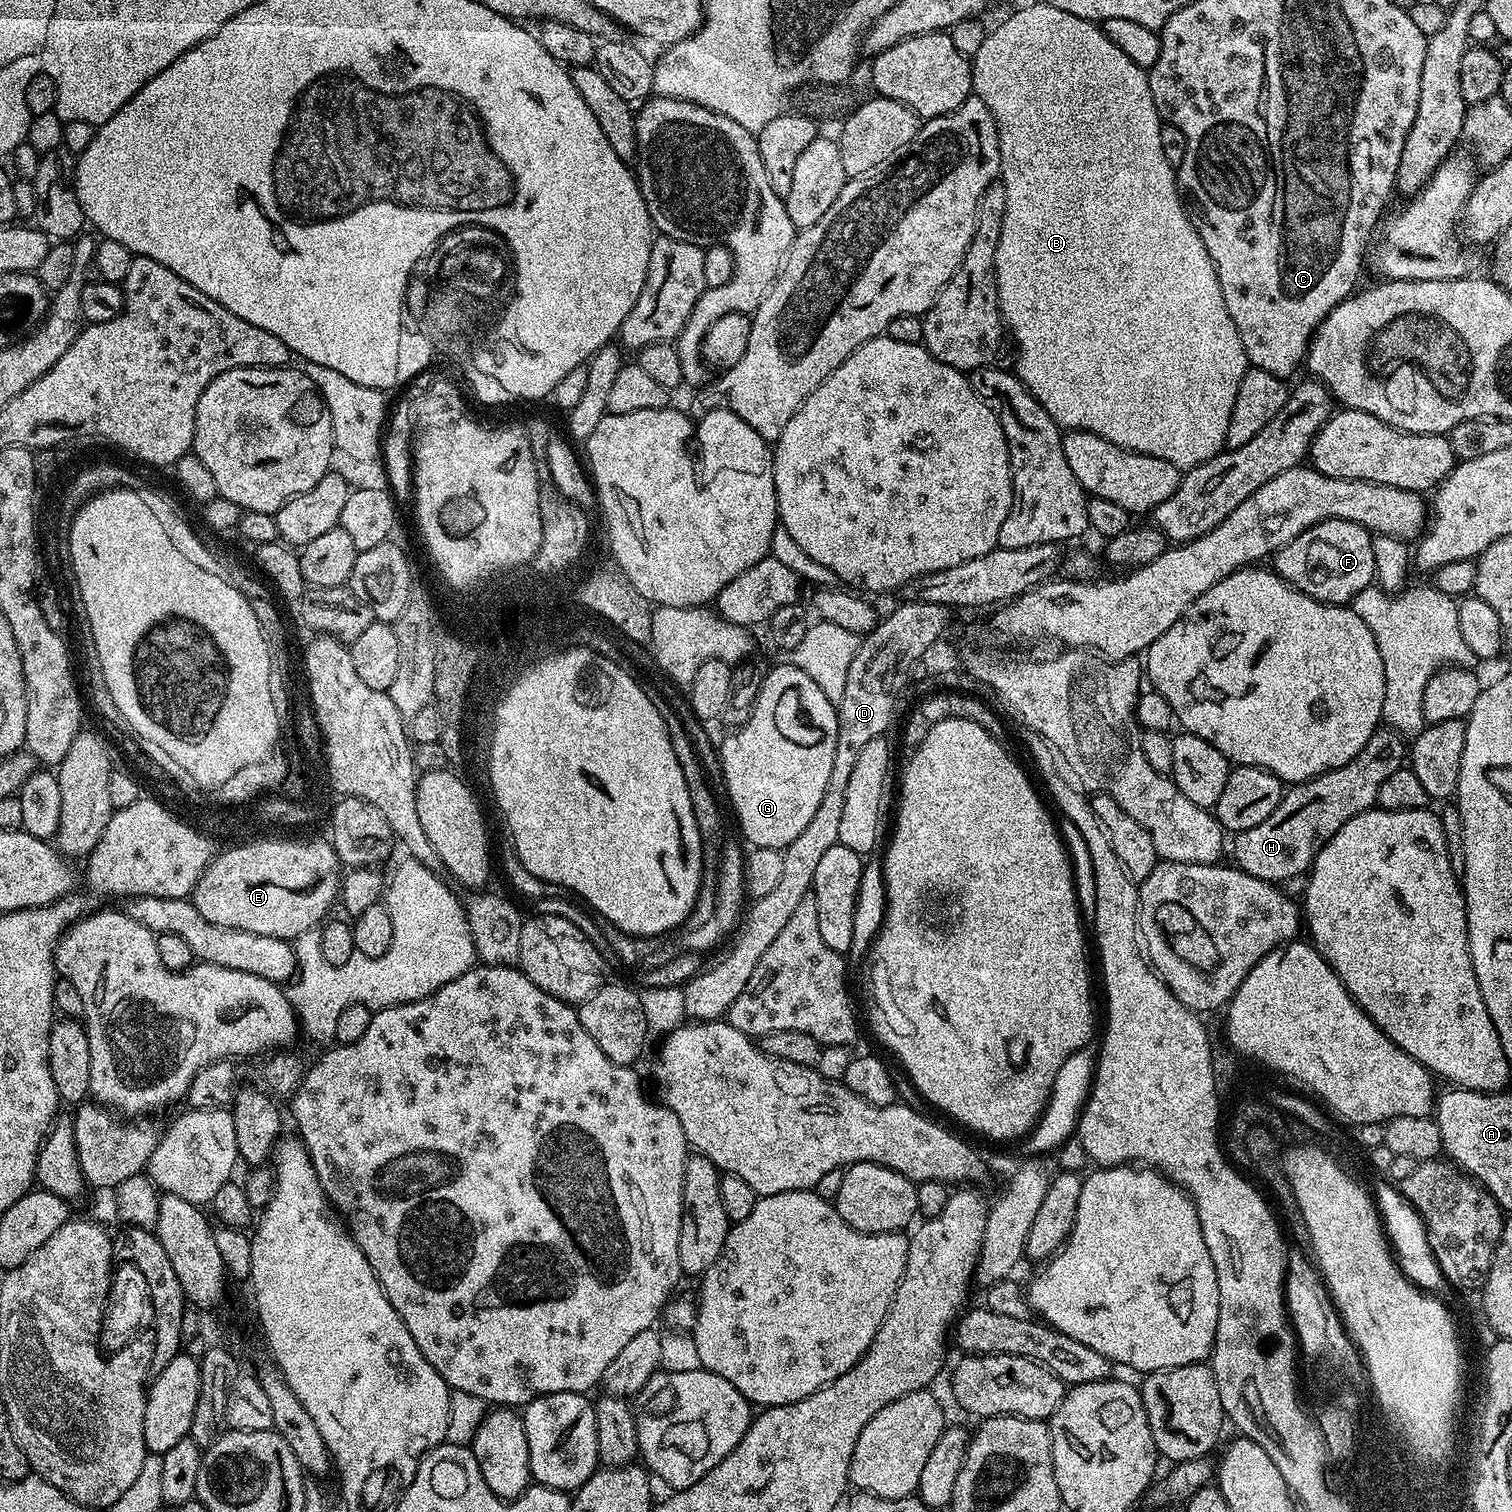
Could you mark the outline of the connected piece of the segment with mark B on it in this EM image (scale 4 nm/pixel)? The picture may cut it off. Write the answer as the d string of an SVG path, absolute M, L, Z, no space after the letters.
M1042 2L1028 4L1017 12L1012 12L996 29L985 31L982 47L978 54L971 57L972 66L972 90L976 97L986 102L986 110L996 123L998 130L998 142L1000 143L1000 175L999 179L1006 190L1006 214L1002 214L1002 230L998 234L998 250L994 254L994 270L996 271L996 293L1000 303L1000 315L1006 325L1007 331L1016 339L1016 365L1014 371L1016 377L1023 382L1034 394L1034 398L1054 418L1054 422L1064 430L1079 430L1081 432L1093 432L1110 442L1114 442L1123 448L1129 448L1131 452L1141 452L1154 458L1162 458L1170 462L1174 467L1187 470L1206 462L1217 456L1225 447L1224 439L1226 430L1230 426L1230 414L1234 410L1234 398L1238 398L1238 386L1242 386L1242 378L1249 370L1249 362L1246 358L1246 350L1242 350L1242 338L1238 338L1238 330L1234 322L1230 322L1230 314L1226 314L1226 302L1222 302L1222 286L1218 286L1218 274L1214 270L1214 262L1210 262L1210 254L1206 254L1206 246L1198 234L1193 217L1182 199L1182 193L1178 187L1177 169L1166 162L1166 154L1162 154L1162 134L1160 133L1160 111L1154 106L1154 98L1150 94L1150 82L1148 73L1140 68L1110 38L1106 38L1103 27L1097 21L1078 18L1078 14L1069 14L1067 10L1057 10L1055 6L1046 6Z

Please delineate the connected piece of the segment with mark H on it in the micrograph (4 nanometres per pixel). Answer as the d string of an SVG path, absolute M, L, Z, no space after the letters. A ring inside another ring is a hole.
M1387 726L1377 728L1370 742L1366 742L1366 746L1362 746L1362 750L1358 750L1358 754L1354 754L1354 758L1346 762L1346 766L1338 766L1334 770L1323 772L1321 776L1314 777L1313 780L1306 780L1303 784L1289 787L1278 802L1274 814L1270 814L1266 822L1258 822L1258 826L1250 826L1250 830L1235 833L1233 840L1236 841L1233 844L1231 841L1230 844L1230 852L1232 848L1232 856L1236 859L1233 860L1235 867L1241 868L1254 878L1273 882L1283 882L1295 875L1307 873L1312 867L1312 861L1322 850L1322 846L1330 842L1330 838L1334 838L1334 834L1338 834L1338 830L1342 830L1342 826L1346 826L1350 818L1368 811L1376 804L1382 782L1386 782L1386 778L1390 778L1390 774L1394 774L1394 770L1398 770L1405 760L1405 737L1393 732Z

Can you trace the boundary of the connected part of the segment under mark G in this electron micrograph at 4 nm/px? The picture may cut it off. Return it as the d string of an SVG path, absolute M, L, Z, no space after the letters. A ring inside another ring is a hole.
M781 662L777 668L776 665L769 667L750 718L739 728L729 731L729 736L720 744L720 768L724 771L724 784L728 787L732 808L736 811L735 823L743 839L749 840L749 845L783 850L806 830L810 818L814 818L814 810L818 810L818 802L822 802L822 794L826 794L826 782L830 782L837 732L836 705L822 694L810 674L802 674L802 670L787 662Z

